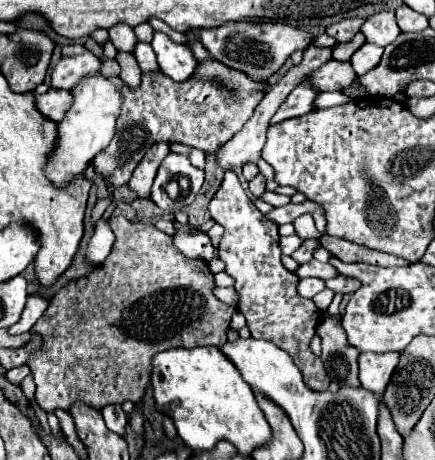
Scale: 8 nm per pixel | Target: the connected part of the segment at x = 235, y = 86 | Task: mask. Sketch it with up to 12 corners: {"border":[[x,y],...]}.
{"border":[[217,60],[121,88],[95,170],[127,184],[157,142],[213,154],[253,116],[267,80]]}

